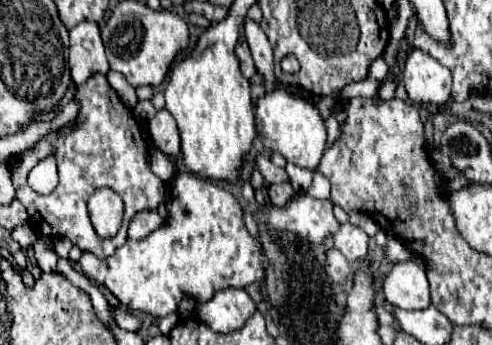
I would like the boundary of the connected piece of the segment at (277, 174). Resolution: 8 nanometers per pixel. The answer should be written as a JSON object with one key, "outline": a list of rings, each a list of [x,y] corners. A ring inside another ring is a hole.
{"outline":[[[259,155],[259,157],[255,157],[255,165],[259,167],[259,171],[261,171],[263,179],[265,179],[265,185],[273,185],[273,183],[285,183],[285,181],[289,181],[287,171],[281,169],[281,167],[275,167],[275,165],[271,163],[271,159],[265,159],[265,157]]]}

